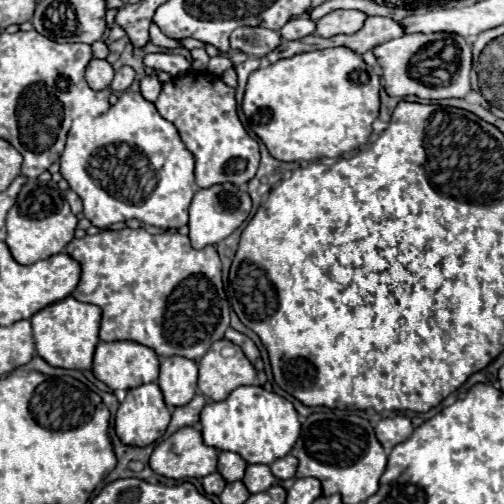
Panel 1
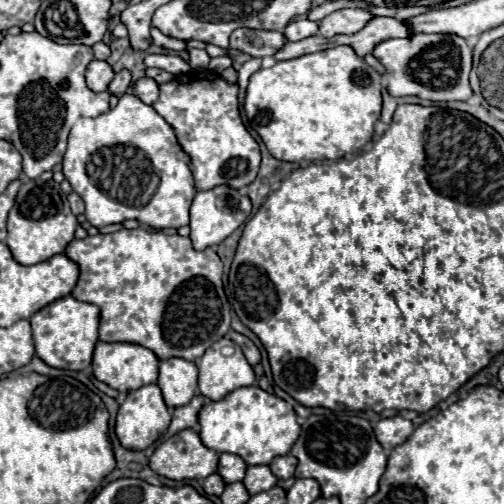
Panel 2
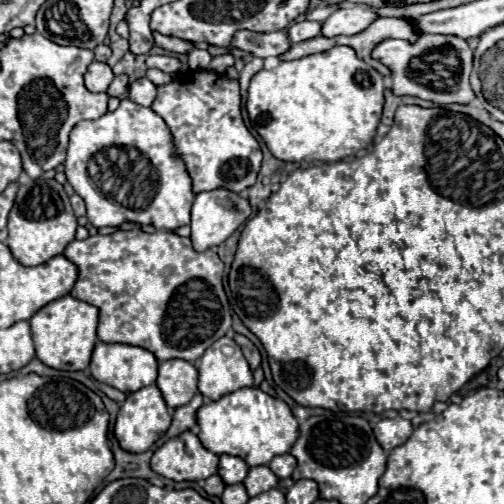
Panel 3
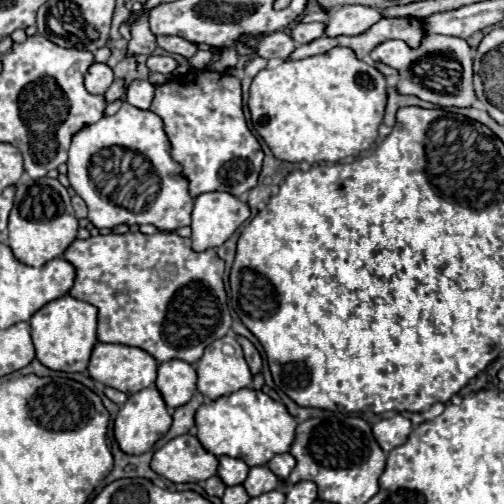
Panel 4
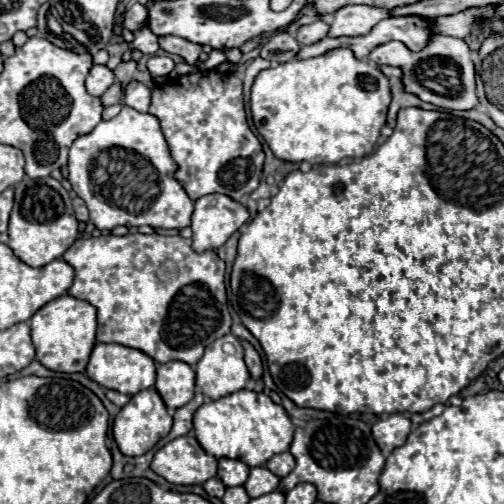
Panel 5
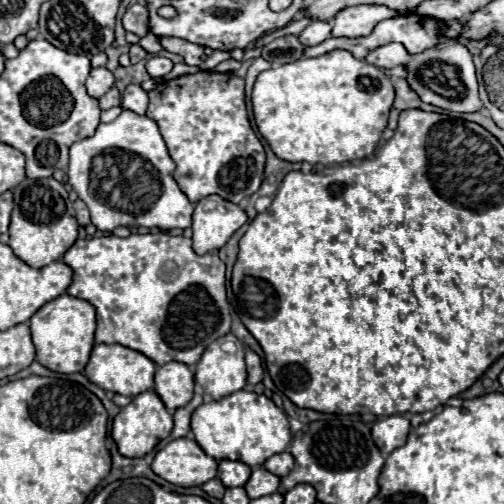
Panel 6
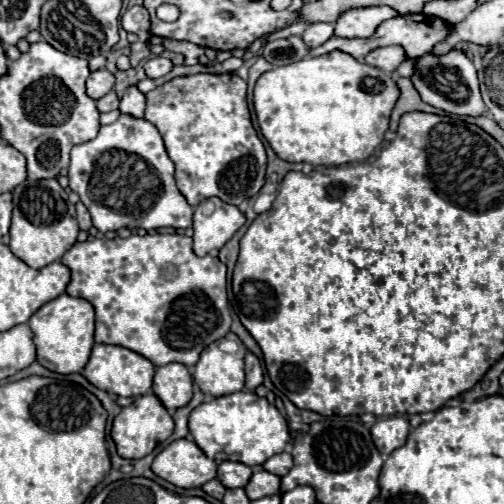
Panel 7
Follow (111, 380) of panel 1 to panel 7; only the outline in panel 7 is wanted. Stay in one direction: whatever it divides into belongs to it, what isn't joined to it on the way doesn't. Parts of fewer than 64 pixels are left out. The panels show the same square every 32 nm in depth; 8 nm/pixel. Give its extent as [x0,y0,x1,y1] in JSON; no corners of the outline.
[82,344,154,398]

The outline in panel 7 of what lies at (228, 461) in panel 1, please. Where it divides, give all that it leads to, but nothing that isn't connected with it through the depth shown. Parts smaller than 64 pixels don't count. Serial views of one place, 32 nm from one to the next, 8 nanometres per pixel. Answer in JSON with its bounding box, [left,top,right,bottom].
[218,462,252,488]

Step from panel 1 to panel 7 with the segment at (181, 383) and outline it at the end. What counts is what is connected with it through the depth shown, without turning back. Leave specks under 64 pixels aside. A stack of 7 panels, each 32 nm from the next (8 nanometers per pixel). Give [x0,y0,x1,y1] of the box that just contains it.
[152,362,192,410]

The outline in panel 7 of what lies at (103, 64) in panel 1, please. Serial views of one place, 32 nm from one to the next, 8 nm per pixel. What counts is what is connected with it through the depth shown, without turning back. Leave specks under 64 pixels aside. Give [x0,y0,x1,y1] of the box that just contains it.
[86,68,114,100]

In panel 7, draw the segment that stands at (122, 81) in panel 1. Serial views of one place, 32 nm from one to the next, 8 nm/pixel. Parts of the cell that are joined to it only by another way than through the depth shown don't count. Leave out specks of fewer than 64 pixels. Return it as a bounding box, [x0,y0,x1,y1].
[98,90,120,112]

